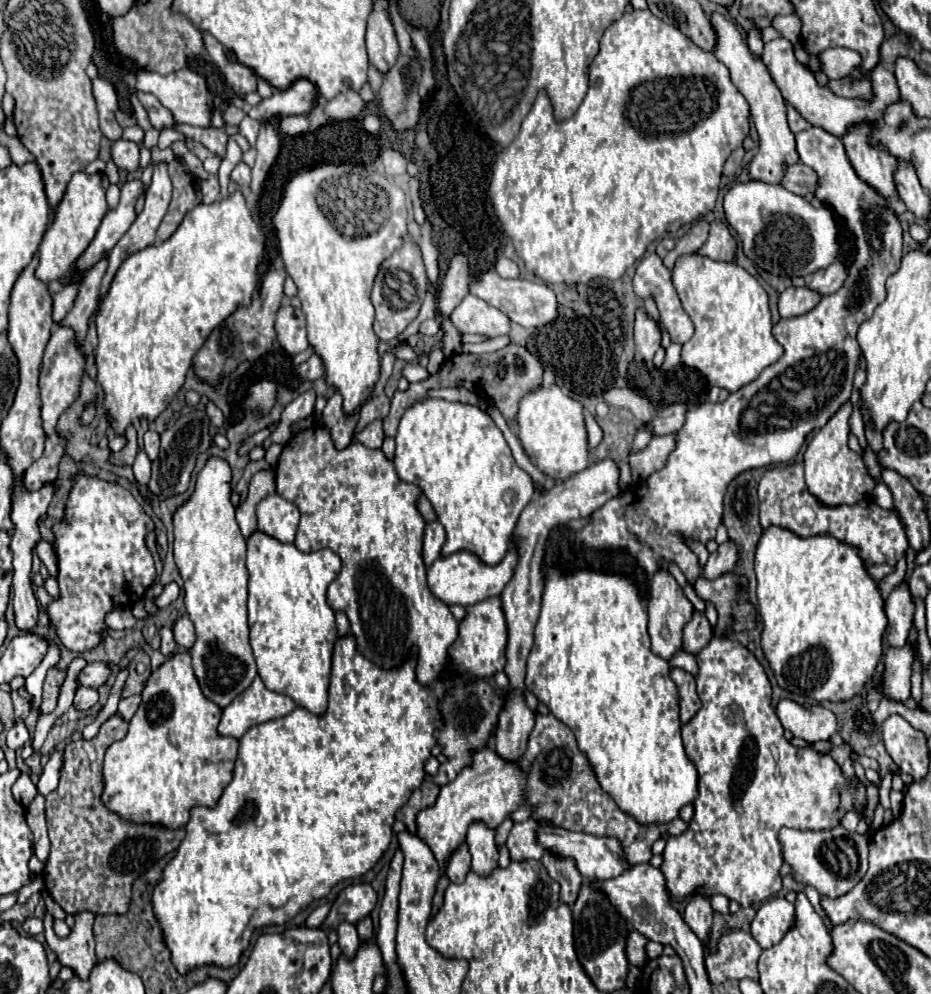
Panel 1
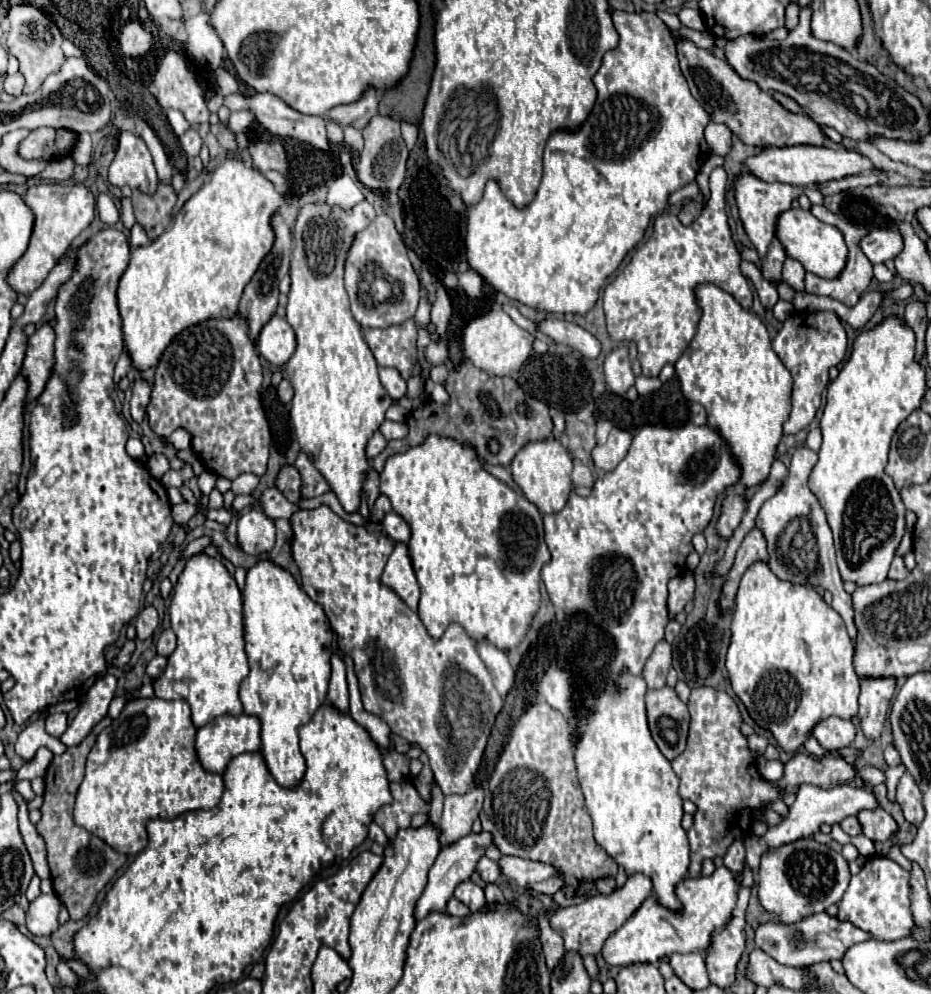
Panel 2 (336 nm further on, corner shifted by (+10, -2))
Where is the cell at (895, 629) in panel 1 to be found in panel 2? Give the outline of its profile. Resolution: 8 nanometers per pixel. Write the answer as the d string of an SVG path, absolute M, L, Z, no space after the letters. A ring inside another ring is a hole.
M862 679L858 719L866 737L870 739L880 737L894 691L896 691L896 679Z

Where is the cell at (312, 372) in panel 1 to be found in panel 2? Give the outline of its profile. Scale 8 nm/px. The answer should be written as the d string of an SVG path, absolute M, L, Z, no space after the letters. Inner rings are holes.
M284 377L282 383L278 385L278 397L280 397L282 403L290 403L292 397L294 397L294 389L292 389L292 385L290 385L290 381L288 381L286 377Z

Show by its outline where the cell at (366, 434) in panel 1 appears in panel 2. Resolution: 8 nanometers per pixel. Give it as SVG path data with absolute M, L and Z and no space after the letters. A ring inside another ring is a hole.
M376 431L376 433L372 435L372 439L368 441L368 447L366 447L366 457L368 457L368 461L372 461L384 447L386 447L386 439L384 439L384 435L382 435L380 431Z

